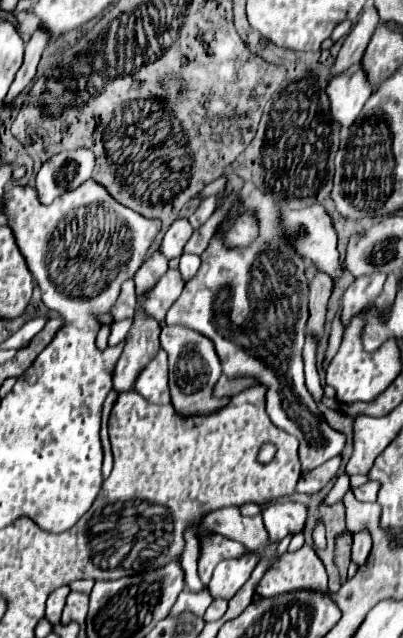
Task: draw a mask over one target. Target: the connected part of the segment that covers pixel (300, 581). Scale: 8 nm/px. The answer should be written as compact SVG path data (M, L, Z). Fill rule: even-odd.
M304 544L296 552L284 552L280 560L276 560L260 582L254 586L254 592L262 598L276 596L290 590L300 588L314 588L314 590L328 590L328 578L324 564L316 556L314 548Z

